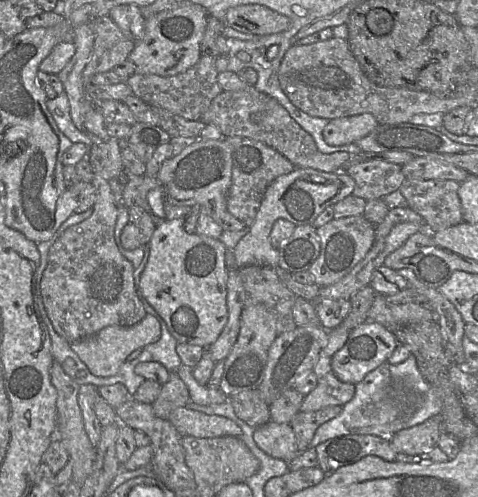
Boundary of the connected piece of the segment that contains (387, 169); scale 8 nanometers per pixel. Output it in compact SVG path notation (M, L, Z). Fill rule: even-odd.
M379 159L351 162L346 172L355 181L352 195L366 201L383 199L398 190L406 179L401 165Z

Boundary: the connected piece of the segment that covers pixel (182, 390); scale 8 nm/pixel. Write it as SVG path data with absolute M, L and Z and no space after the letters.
M176 371L170 372L167 383L161 386L161 392L151 404L154 414L161 419L168 419L170 413L190 402L189 391Z

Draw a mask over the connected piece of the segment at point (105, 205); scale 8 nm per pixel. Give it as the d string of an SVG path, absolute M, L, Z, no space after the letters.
M94 174L91 183L95 188L95 203L92 207L92 215L66 229L50 247L48 263L40 281L40 294L52 325L55 331L69 343L92 336L108 326L135 325L147 315L136 294L135 268L120 253L115 242L118 204L114 199L109 182L101 175Z

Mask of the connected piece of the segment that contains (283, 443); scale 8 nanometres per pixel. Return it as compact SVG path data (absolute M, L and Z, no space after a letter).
M334 405L317 411L299 411L289 424L269 421L257 427L253 438L269 456L290 462L309 448L317 428L338 416L341 410L341 406Z

